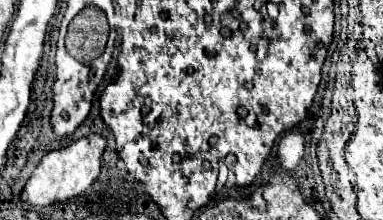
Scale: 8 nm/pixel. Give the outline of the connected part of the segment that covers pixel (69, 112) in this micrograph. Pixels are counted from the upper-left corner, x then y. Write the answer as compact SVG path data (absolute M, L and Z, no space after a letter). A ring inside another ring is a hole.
M60 27L60 39L56 43L58 45L56 47L56 69L54 69L54 83L52 83L52 103L54 103L54 107L50 111L52 131L58 137L66 137L66 135L74 133L74 129L88 117L88 113L92 109L94 91L100 85L100 81L102 81L102 77L106 73L106 67L110 63L110 57L112 57L112 43L108 43L106 51L98 59L84 65L84 63L72 59L72 55L66 51L64 35L66 35L66 29Z

